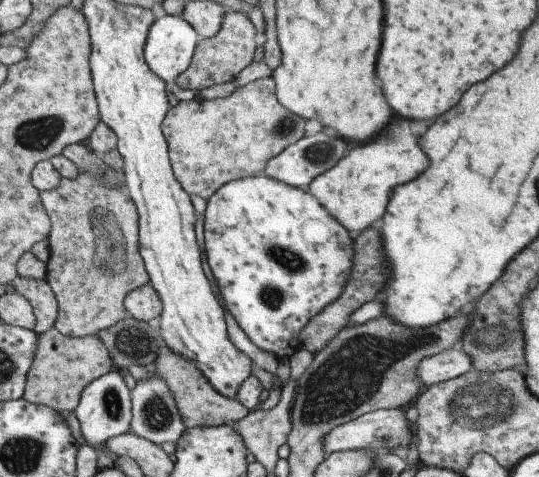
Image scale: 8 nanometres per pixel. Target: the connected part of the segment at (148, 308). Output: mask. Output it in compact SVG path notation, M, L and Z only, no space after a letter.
M151 282L129 293L124 303L129 316L140 321L151 322L164 312L164 302Z

